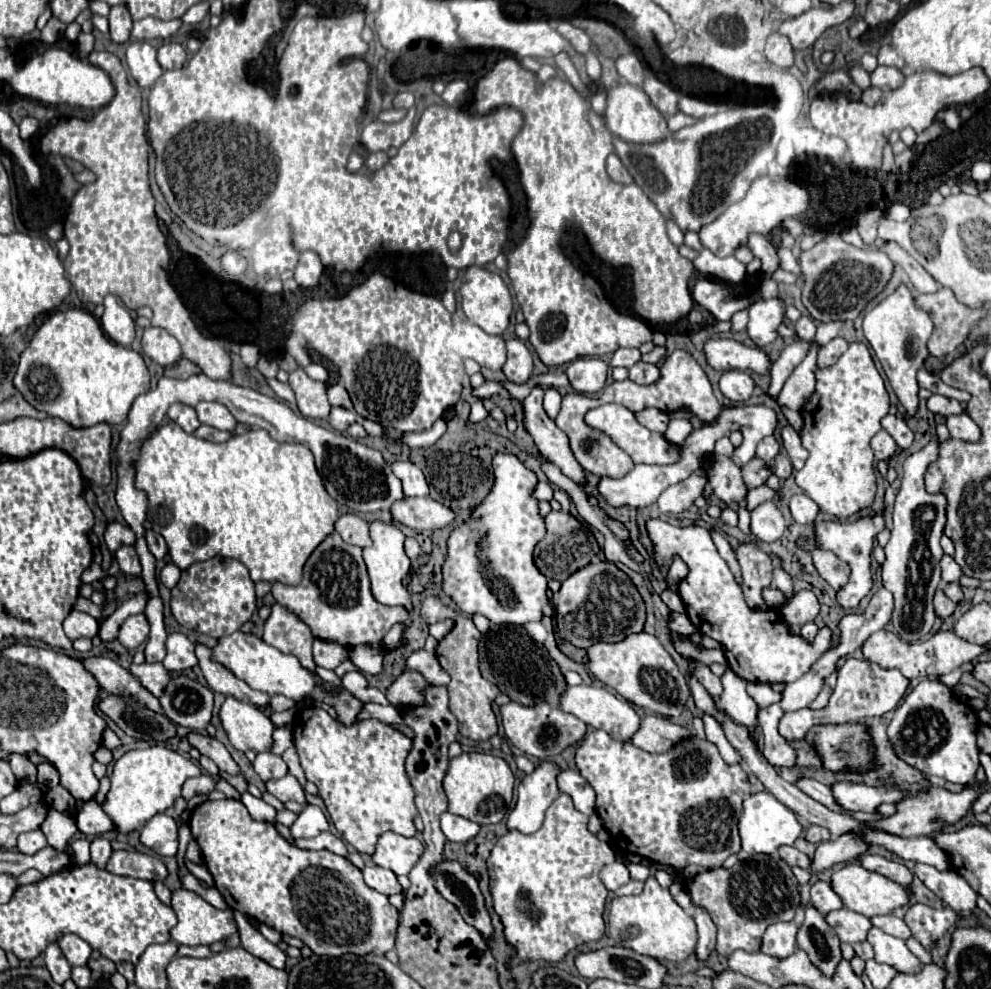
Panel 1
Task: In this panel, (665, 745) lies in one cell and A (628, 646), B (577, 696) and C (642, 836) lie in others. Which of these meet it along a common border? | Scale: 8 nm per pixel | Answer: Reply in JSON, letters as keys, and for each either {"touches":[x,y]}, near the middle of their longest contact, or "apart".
{"A":{"touches":[660,715]},"B":{"touches":[639,727]},"C":{"touches":[658,753]}}

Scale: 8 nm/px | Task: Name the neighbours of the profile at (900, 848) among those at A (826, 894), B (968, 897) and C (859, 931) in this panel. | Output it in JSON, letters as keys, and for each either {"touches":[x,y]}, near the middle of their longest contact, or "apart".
{"A":"apart","B":{"touches":[933,866]},"C":"apart"}

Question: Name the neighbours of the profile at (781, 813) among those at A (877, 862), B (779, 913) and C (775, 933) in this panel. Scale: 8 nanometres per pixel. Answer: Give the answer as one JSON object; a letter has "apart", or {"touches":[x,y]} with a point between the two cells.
{"A":"apart","B":{"touches":[760,853]},"C":"apart"}

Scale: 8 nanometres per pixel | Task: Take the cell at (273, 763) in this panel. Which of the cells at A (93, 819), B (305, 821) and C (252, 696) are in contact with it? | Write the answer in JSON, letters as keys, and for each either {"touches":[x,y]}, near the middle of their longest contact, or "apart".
{"A":"apart","B":"apart","C":"apart"}

